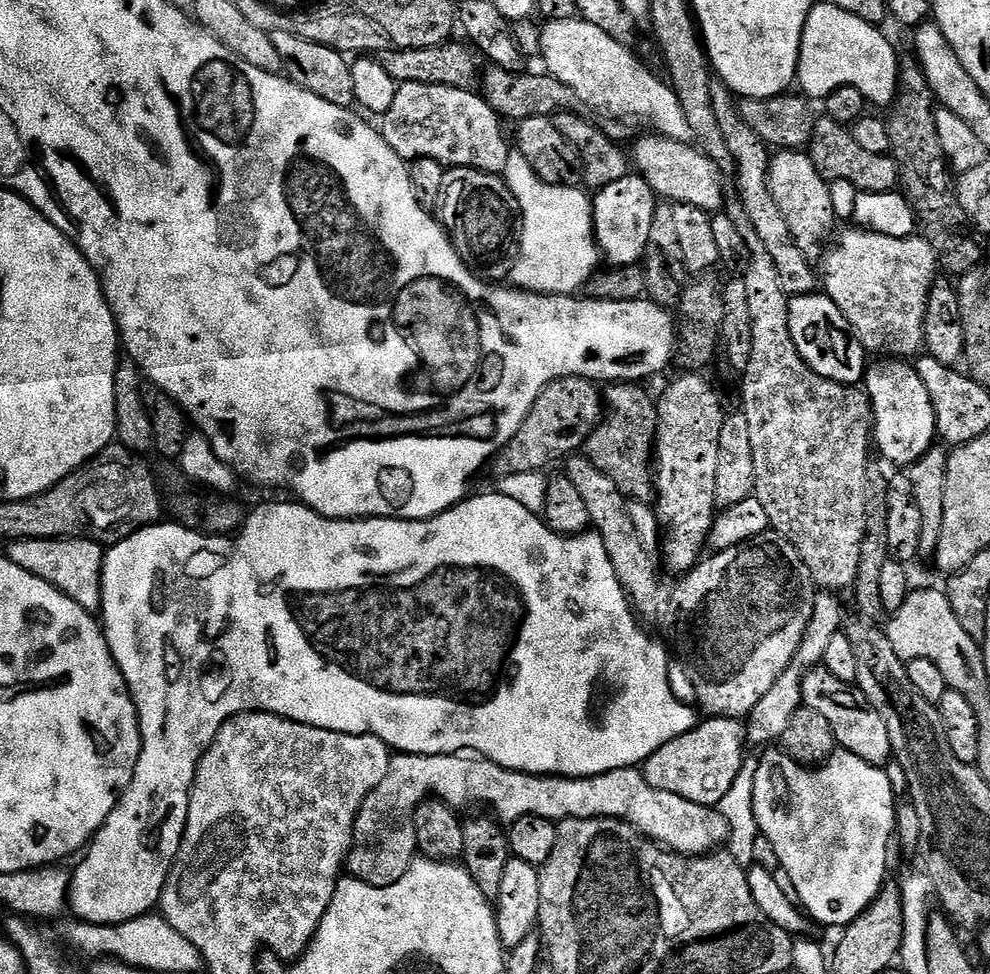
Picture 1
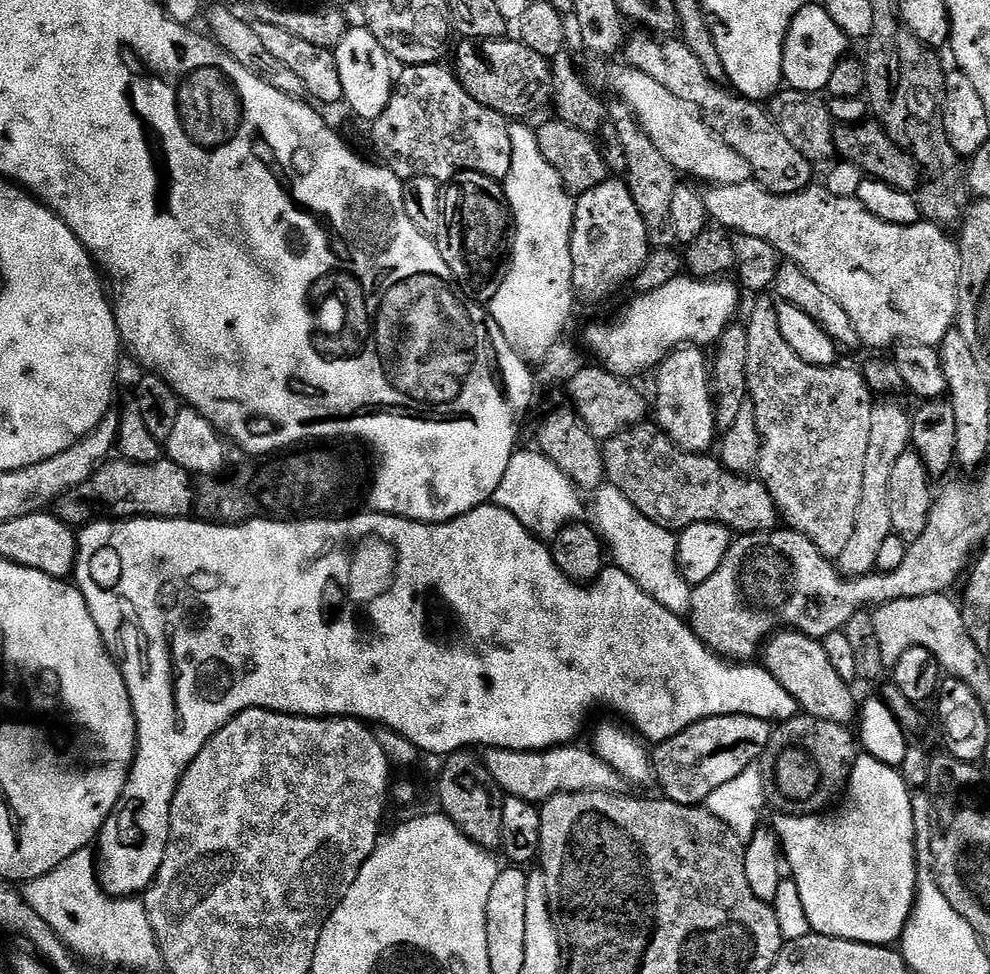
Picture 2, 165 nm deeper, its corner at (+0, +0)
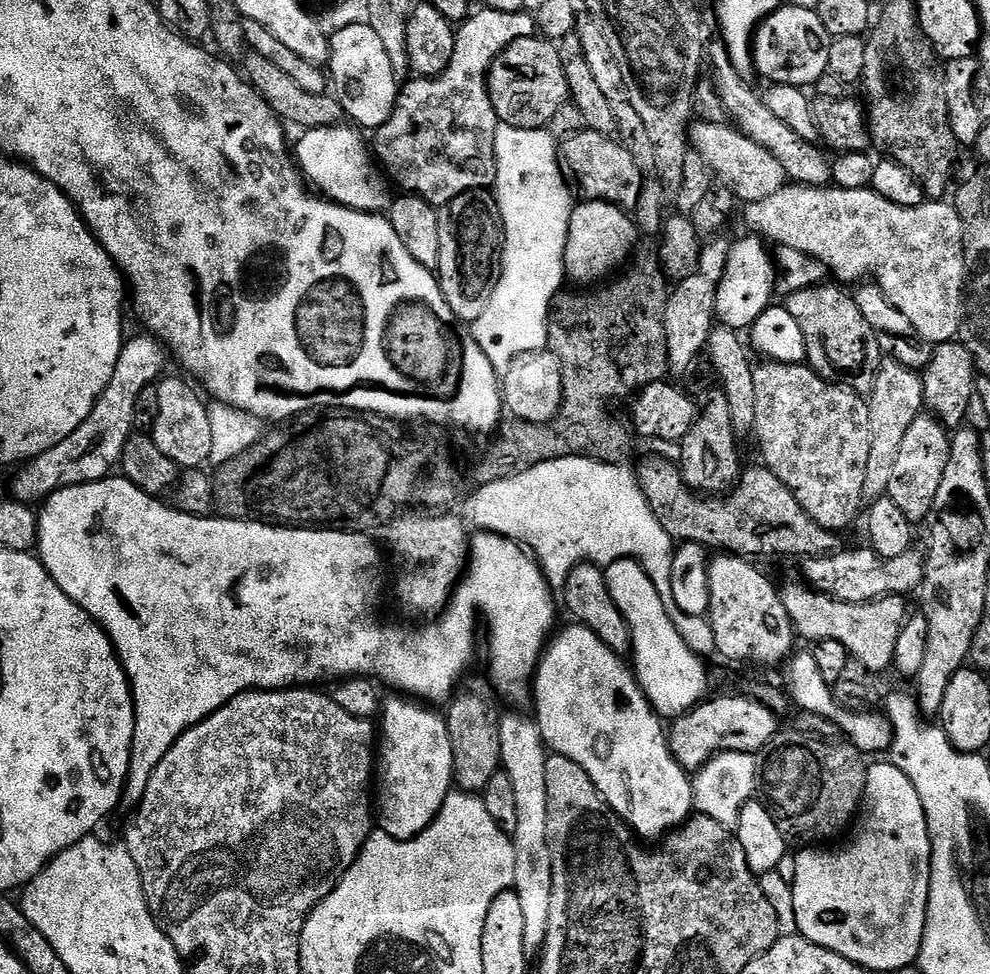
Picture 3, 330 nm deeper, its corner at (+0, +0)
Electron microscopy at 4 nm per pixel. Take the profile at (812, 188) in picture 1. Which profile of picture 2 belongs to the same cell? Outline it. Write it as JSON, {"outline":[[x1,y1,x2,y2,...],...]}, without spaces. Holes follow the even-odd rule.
{"outline":[[640,30,637,33,637,36,627,37,622,48,623,59,631,67,642,70,642,74,650,74,654,82,659,82,665,90,670,90,670,94,682,98,682,102,690,102,690,106,694,106,696,113,718,133,726,146,730,146,730,150,742,154,742,158,750,162,755,183,779,196,803,192,813,183,813,161,798,154,796,147,787,140,786,134,778,130,769,109,763,103,747,100,729,90,723,83,712,81,703,72,693,51,680,38,664,38,659,44,656,41,659,39,647,31]]}

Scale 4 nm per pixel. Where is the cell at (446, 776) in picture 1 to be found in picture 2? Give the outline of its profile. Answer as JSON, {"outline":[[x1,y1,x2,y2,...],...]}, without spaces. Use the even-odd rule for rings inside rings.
{"outline":[[561,746,542,752,515,752,509,748,489,748,482,759,501,793,539,805,554,794,567,792,620,792,622,777,587,747]]}

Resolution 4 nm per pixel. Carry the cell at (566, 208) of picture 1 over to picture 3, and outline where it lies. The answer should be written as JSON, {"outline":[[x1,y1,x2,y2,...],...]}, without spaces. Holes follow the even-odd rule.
{"outline":[[497,123,494,195,500,208,500,221,504,224,500,281,486,310,482,310,477,320,471,321,470,335,500,374,514,358,548,348,548,312,552,309,552,299,560,295,566,284,564,251,574,207,574,192,560,168,558,140,547,128,515,128,509,124]]}

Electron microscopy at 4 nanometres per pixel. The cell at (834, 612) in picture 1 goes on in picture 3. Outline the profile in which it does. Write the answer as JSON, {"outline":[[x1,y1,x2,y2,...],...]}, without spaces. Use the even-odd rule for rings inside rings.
{"outline":[[887,358,880,361,880,372,867,397,870,410,870,459,866,461,866,482,862,482,865,501,881,500,888,495,890,478,898,463,898,449,906,429,925,411,924,378,917,369,902,366,902,362]]}

